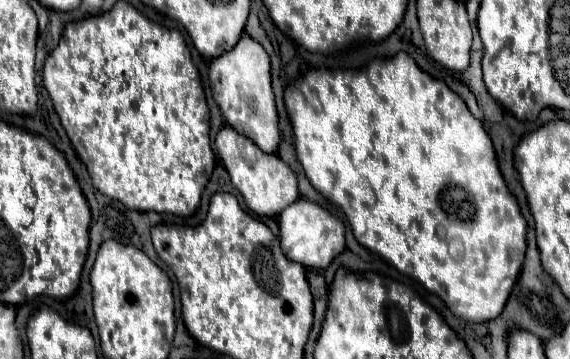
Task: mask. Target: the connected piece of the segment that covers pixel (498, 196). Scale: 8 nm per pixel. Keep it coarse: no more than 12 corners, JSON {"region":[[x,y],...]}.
{"region":[[405,52],[287,88],[353,236],[499,316],[527,222],[489,134]]}

